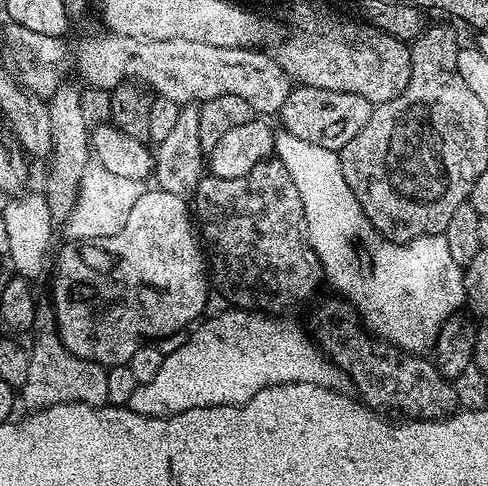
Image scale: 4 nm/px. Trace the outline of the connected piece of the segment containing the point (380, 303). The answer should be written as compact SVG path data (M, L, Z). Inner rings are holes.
M281 131L275 137L275 157L285 164L303 199L307 240L319 259L324 280L337 281L338 287L350 301L348 304L363 318L364 328L370 334L407 353L428 354L434 348L441 326L456 314L453 312L460 305L462 308L466 304L465 275L462 266L451 259L445 236L417 237L408 243L398 243L380 236L361 210L361 204L357 202L357 196L351 191L351 187L347 187L340 156L334 150L315 147L315 143L307 143L295 135ZM357 241L366 241L366 253L361 253Z

